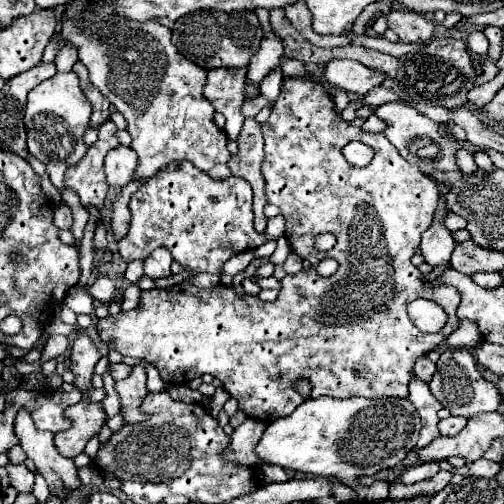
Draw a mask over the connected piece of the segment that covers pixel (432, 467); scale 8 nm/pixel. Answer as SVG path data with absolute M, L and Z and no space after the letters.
M435 462L416 465L416 467L406 469L406 471L400 475L398 481L402 481L402 483L418 483L418 481L424 481L424 479L434 477L438 471L440 471L440 467L439 464Z

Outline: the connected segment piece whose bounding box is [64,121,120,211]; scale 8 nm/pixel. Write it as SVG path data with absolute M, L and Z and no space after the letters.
M106 121L104 125L100 125L98 141L92 147L88 147L86 157L80 163L76 163L76 167L70 167L66 171L66 177L64 177L66 187L70 187L72 191L78 193L80 203L86 209L90 209L90 207L96 207L98 211L104 209L108 183L104 177L102 161L108 151L112 151L120 145L116 131L118 129L114 123Z

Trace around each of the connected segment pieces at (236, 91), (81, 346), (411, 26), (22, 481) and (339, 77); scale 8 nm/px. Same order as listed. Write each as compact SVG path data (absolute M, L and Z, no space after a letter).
M216 69L208 71L204 85L204 97L210 99L214 109L226 117L226 135L236 141L244 123L242 103L244 103L244 71L246 69Z
M76 329L76 339L72 343L70 353L70 369L76 375L74 385L80 389L90 389L90 379L94 375L94 365L100 359L100 351L90 335L86 335L82 329Z
M390 11L388 27L404 43L428 43L434 33L434 23L414 11Z
M8 463L6 471L10 475L10 485L12 487L16 487L20 493L30 493L32 491L32 487L34 487L34 473L28 471L24 463L20 463L20 465Z
M332 59L330 63L326 63L324 77L330 85L354 95L364 95L384 81L382 73L370 71L362 63L350 59Z

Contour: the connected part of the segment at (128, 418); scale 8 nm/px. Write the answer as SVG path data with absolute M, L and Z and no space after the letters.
M134 365L126 379L116 381L116 391L124 407L124 423L140 423L140 419L146 419L146 415L140 413L140 403L148 393L144 365Z

